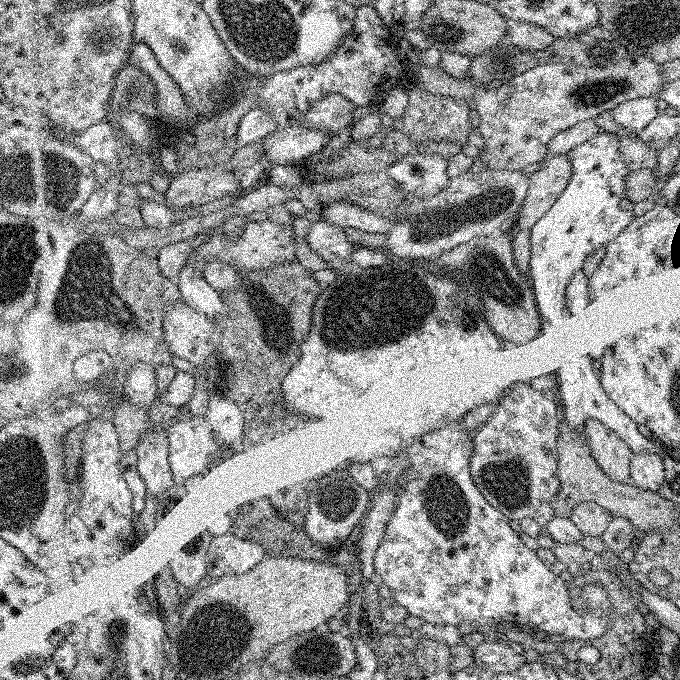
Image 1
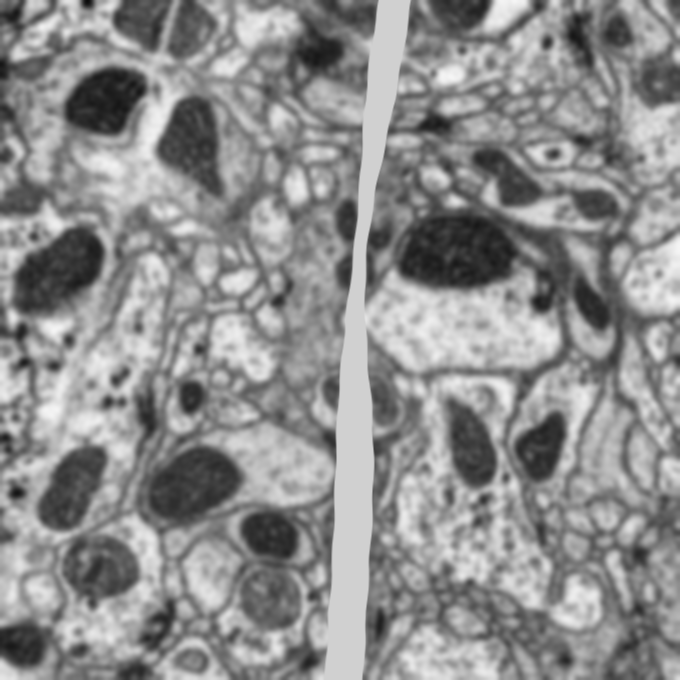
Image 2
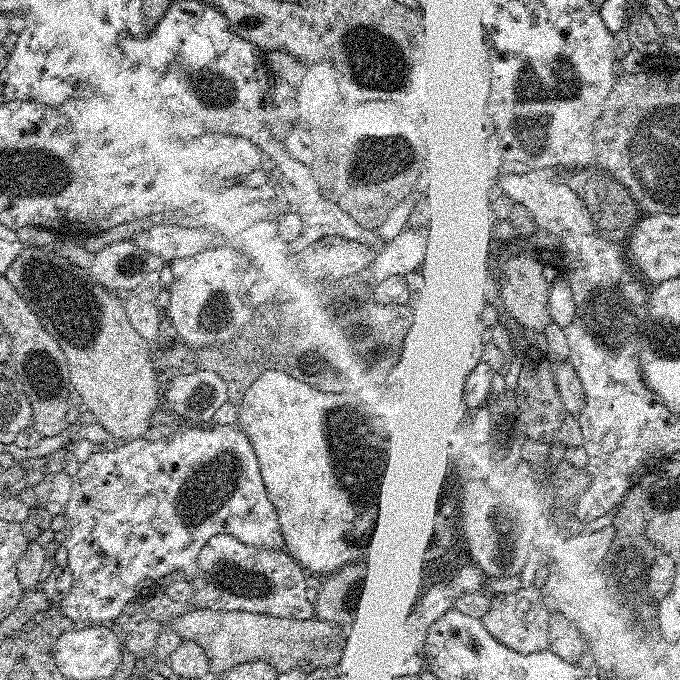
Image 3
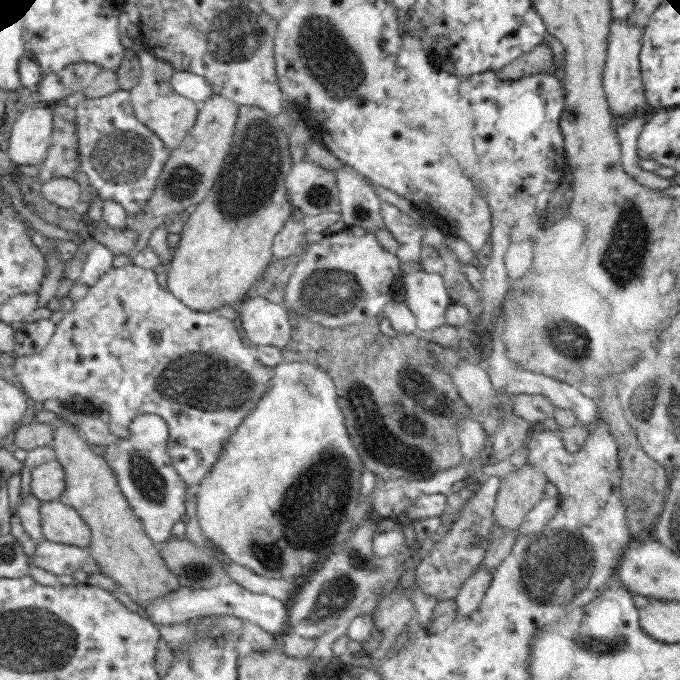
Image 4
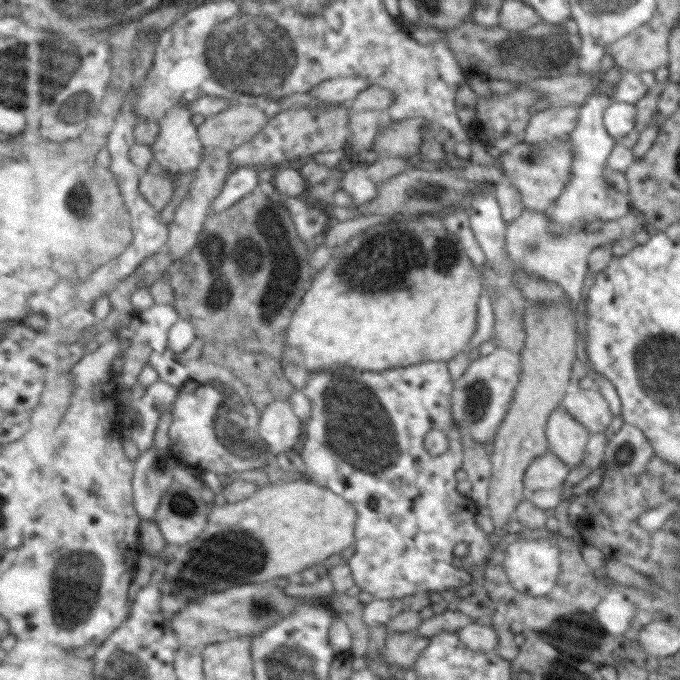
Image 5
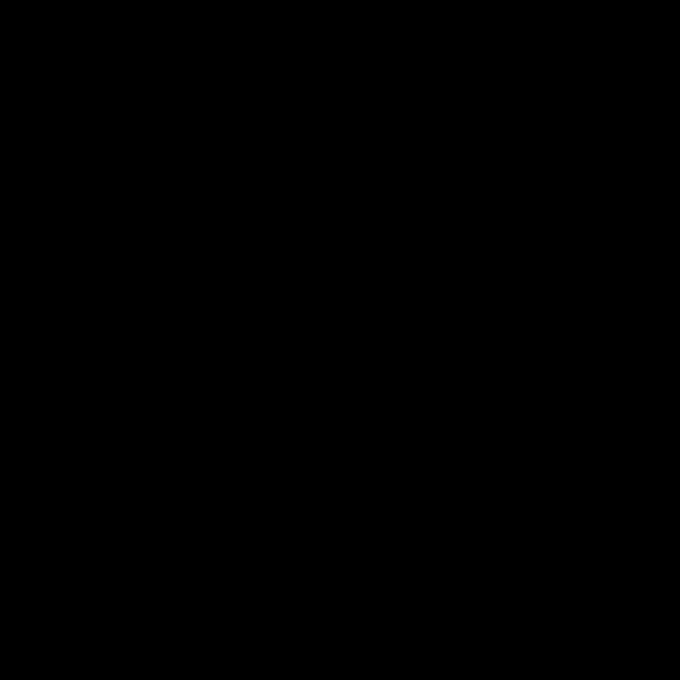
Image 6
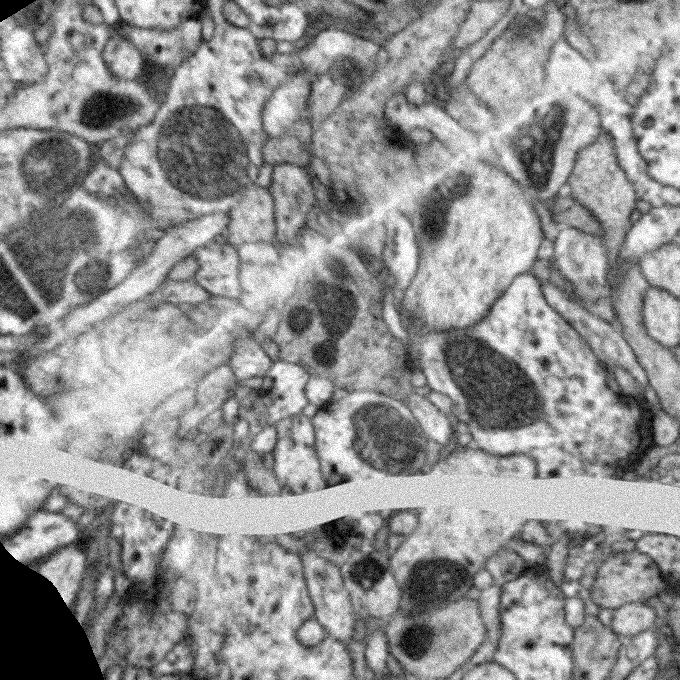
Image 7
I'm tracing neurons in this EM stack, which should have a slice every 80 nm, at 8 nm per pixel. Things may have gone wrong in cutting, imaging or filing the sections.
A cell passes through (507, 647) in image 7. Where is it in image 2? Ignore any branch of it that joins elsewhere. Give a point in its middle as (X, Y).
(267, 620)

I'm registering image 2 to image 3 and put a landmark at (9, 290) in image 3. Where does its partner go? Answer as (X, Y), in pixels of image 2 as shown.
(176, 528)

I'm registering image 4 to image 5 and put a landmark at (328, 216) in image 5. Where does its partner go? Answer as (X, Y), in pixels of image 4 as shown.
(385, 509)

